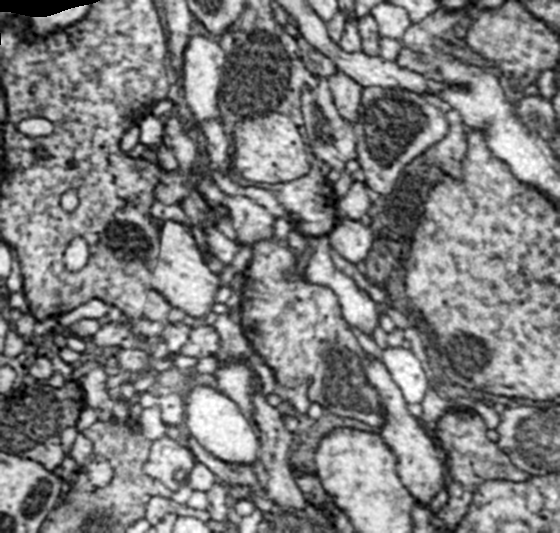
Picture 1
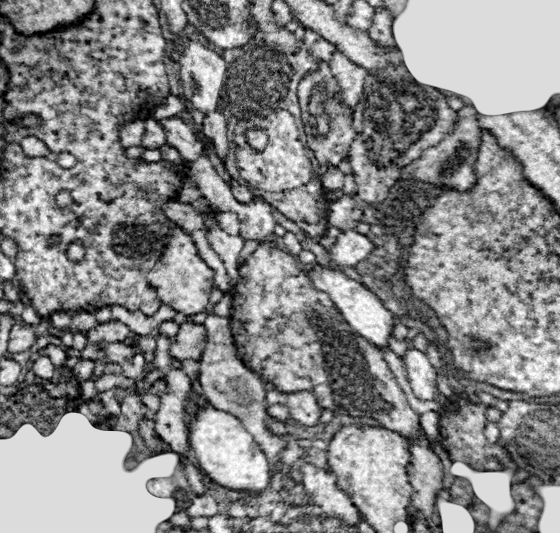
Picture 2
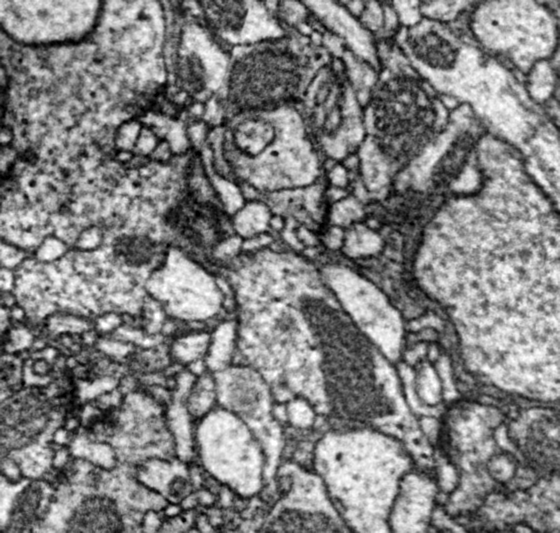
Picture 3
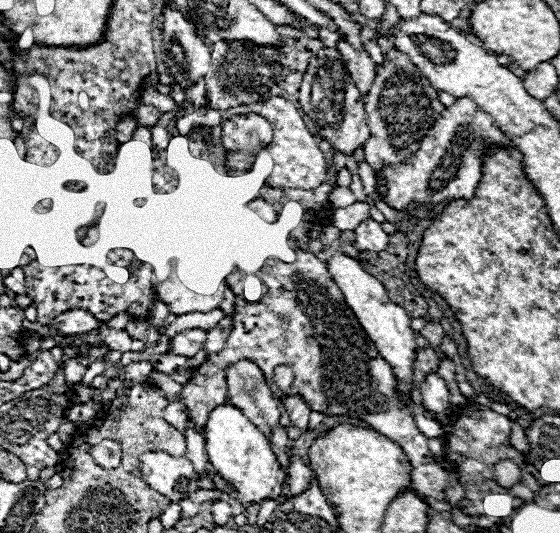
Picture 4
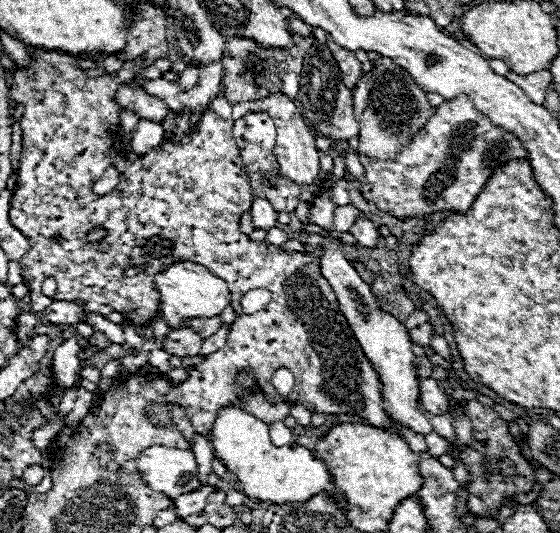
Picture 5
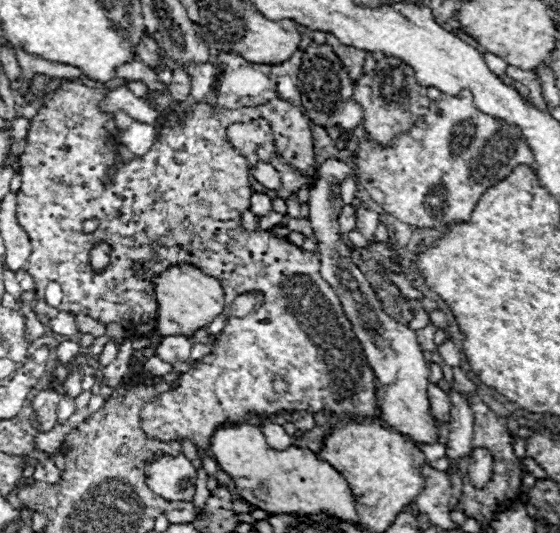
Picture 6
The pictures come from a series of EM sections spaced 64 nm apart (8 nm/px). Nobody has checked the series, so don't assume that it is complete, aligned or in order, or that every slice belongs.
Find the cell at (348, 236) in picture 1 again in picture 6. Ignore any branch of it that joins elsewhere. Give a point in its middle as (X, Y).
(369, 220)

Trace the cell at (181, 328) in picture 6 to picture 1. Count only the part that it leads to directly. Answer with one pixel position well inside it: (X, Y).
(185, 279)

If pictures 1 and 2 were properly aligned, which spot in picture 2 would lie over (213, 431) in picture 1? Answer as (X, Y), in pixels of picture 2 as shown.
(212, 448)

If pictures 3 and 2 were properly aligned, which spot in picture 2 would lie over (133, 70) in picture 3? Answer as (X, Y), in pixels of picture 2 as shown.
(134, 70)

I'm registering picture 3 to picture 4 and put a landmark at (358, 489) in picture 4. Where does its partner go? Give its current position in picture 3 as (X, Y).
(365, 485)

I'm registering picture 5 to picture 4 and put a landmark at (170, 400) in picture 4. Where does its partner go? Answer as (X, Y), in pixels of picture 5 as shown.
(169, 396)

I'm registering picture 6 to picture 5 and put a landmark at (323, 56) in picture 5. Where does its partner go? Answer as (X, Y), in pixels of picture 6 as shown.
(324, 58)

